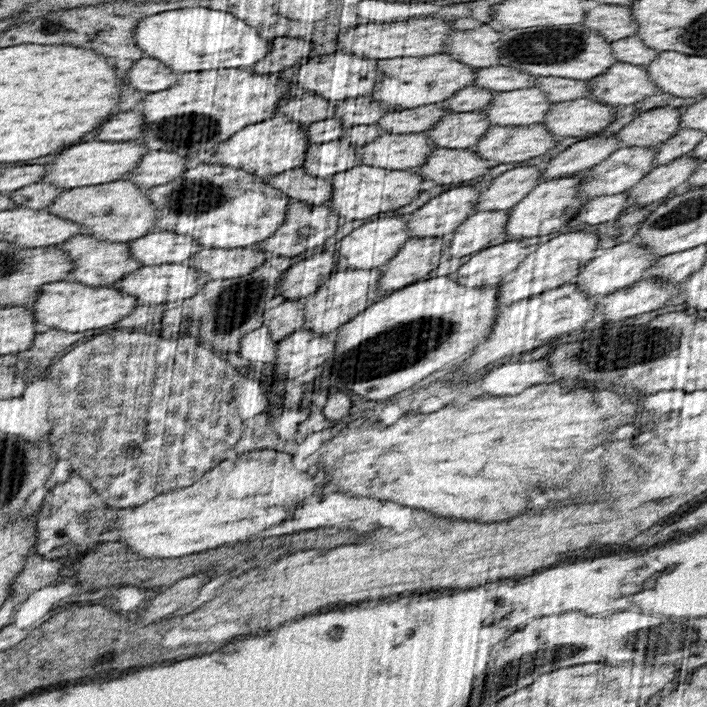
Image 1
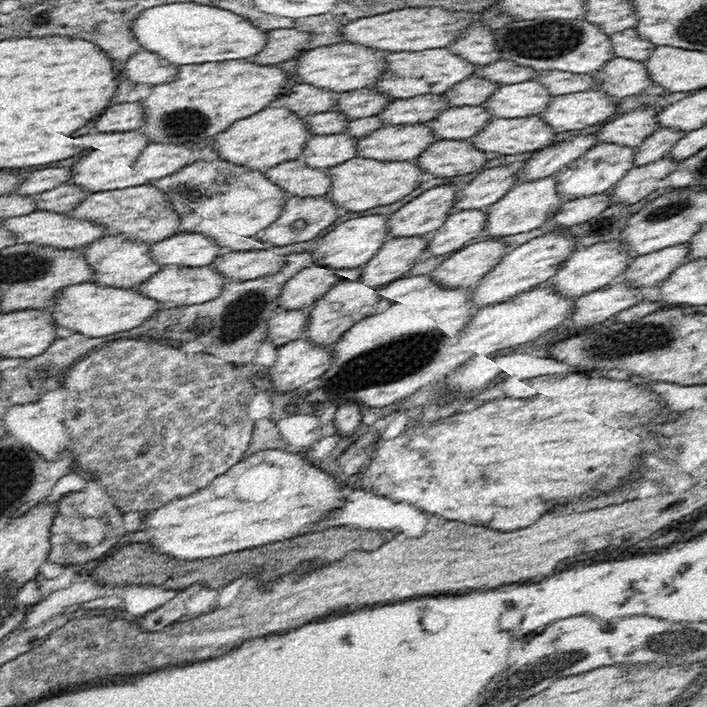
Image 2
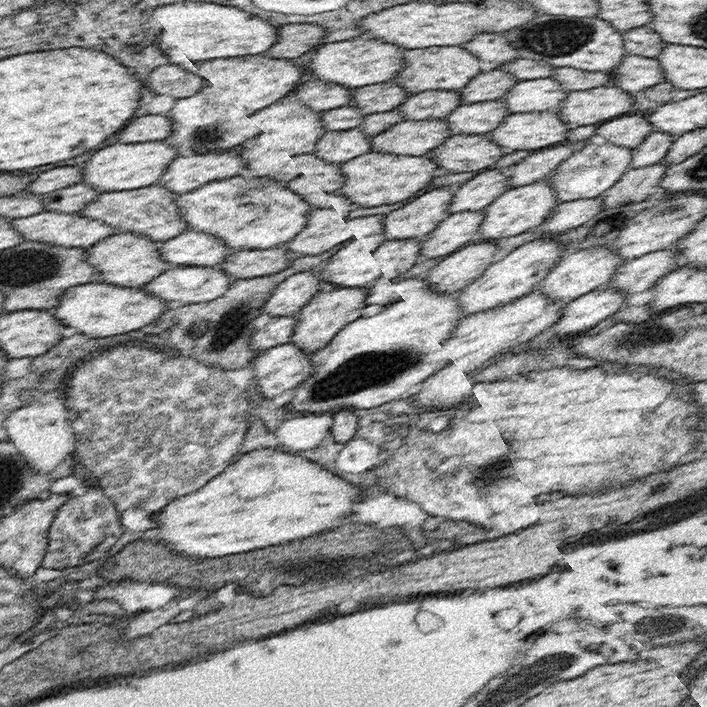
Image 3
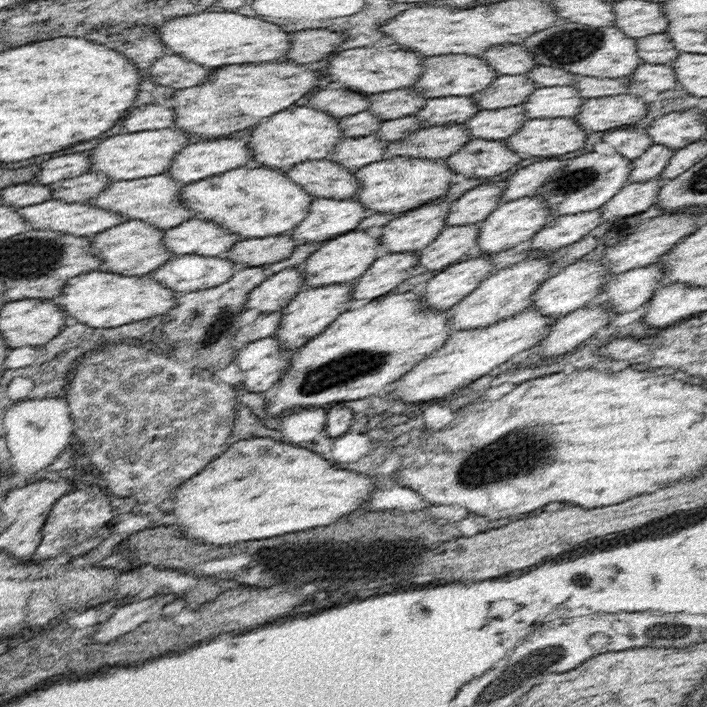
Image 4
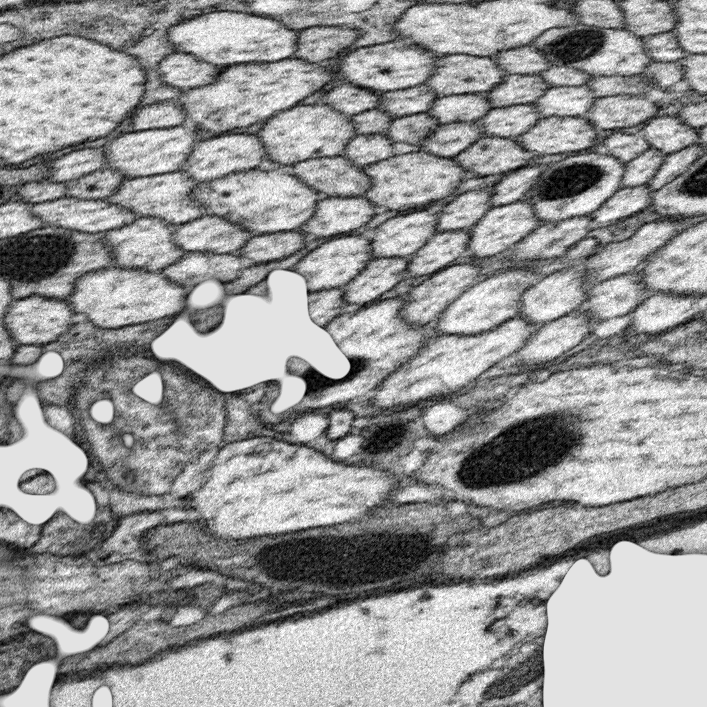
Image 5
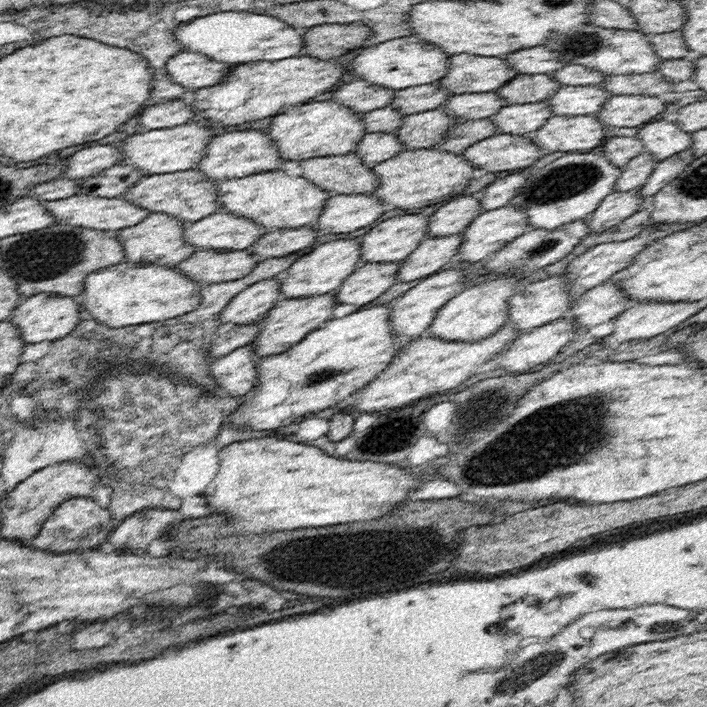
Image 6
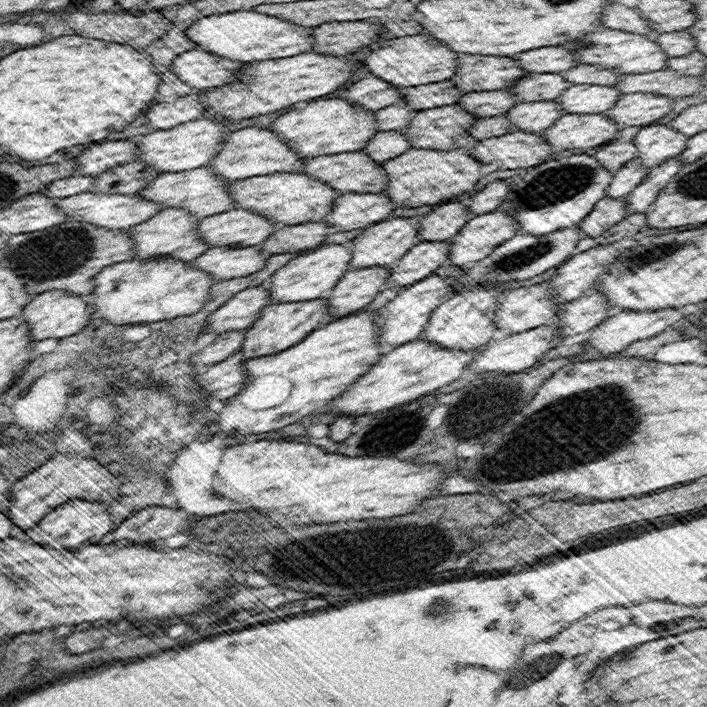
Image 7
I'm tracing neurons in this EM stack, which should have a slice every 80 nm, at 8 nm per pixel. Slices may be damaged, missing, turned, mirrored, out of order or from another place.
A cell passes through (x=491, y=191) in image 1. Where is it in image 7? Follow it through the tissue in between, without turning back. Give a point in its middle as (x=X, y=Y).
(x=443, y=224)

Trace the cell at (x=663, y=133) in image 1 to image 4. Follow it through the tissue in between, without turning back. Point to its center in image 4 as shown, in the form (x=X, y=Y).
(x=630, y=143)

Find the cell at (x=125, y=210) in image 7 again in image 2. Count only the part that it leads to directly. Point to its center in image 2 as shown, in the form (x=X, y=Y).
(x=47, y=229)

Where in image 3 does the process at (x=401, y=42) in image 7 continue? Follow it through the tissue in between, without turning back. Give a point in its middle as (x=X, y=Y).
(x=356, y=64)

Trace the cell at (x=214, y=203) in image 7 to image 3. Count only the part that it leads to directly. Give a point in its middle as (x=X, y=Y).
(x=154, y=211)

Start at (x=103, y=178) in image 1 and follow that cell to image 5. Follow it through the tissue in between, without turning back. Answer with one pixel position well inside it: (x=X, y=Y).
(x=150, y=152)

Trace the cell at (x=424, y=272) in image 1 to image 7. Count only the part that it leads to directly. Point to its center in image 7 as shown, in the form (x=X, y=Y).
(x=360, y=286)

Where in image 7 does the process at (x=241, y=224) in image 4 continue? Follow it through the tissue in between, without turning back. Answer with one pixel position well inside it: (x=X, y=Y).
(x=287, y=198)

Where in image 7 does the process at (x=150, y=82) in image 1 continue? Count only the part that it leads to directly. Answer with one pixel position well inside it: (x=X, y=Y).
(x=200, y=69)

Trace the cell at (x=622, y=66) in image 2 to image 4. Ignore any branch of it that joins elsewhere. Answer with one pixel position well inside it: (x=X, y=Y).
(x=654, y=77)

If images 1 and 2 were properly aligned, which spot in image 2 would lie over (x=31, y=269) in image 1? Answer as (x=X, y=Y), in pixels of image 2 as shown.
(x=42, y=275)

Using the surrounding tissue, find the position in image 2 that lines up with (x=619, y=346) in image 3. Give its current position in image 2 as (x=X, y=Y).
(x=614, y=348)

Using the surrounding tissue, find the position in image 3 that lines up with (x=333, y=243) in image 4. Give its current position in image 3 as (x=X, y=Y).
(x=339, y=251)

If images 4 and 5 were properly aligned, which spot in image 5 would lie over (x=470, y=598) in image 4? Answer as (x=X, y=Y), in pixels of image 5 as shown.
(x=470, y=598)

